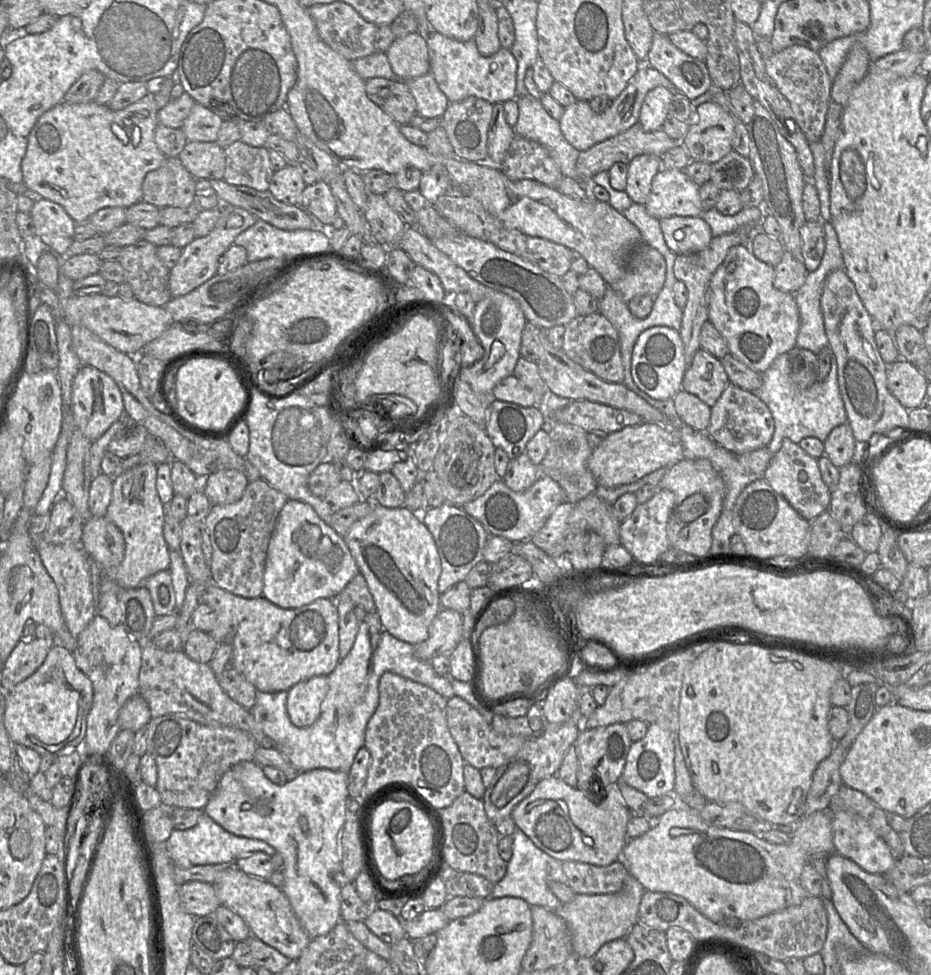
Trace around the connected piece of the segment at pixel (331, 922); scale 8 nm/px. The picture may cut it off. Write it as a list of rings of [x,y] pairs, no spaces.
[[[253,761],[240,762],[220,778],[203,811],[227,832],[262,840],[276,849],[285,862],[282,891],[302,928],[310,939],[330,932],[341,921],[341,856],[340,832],[346,820],[348,798],[348,773],[325,768],[299,772],[293,780],[276,785],[263,772],[263,767]]]

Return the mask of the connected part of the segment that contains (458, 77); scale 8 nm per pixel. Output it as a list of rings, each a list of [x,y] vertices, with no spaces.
[[[432,31],[426,37],[430,73],[450,102],[474,96],[492,104],[516,99],[517,61],[509,49],[501,47],[492,56],[480,54],[473,40],[459,41]]]

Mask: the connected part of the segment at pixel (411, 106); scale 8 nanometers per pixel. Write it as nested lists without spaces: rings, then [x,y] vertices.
[[[392,81],[389,96],[381,108],[399,125],[408,125],[417,114],[416,102],[405,81]]]

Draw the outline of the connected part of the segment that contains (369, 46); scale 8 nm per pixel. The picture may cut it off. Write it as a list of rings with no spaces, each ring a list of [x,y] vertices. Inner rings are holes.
[[[337,1],[305,8],[314,21],[318,35],[322,41],[347,60],[354,61],[377,52],[375,36],[378,27],[365,20],[349,4]]]

